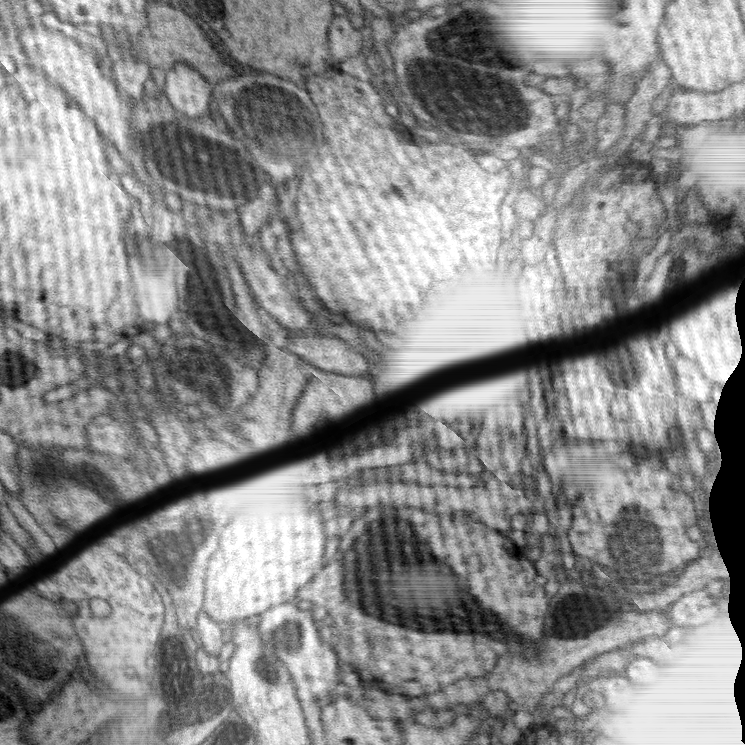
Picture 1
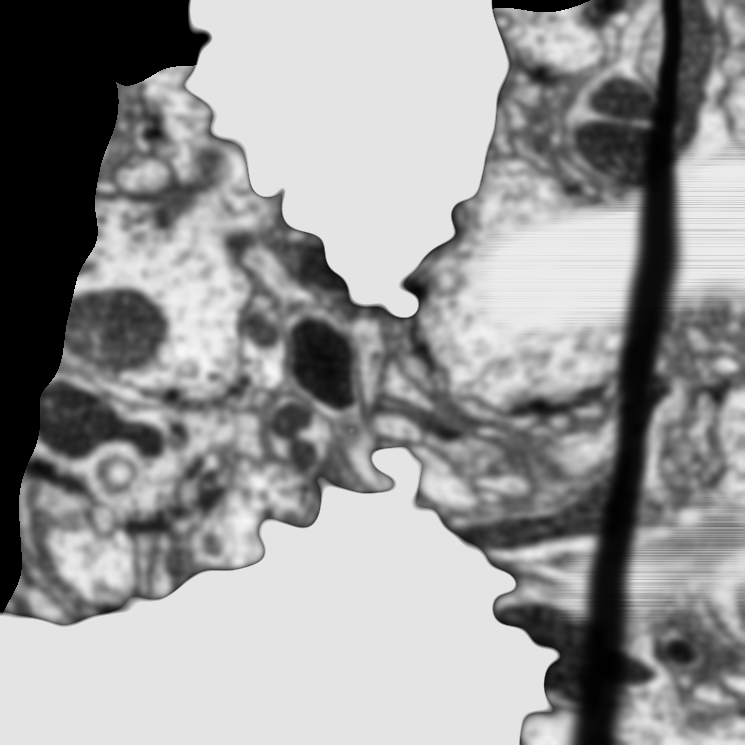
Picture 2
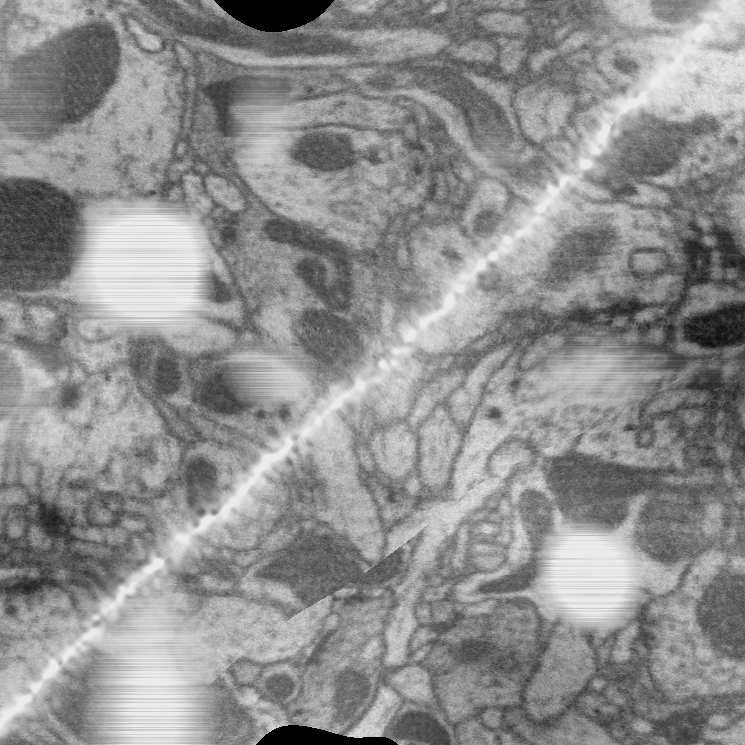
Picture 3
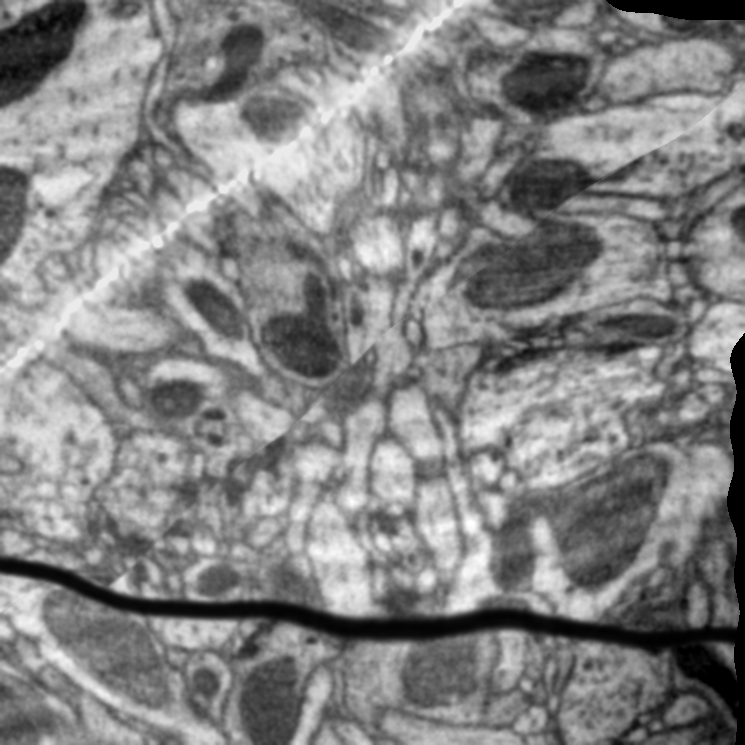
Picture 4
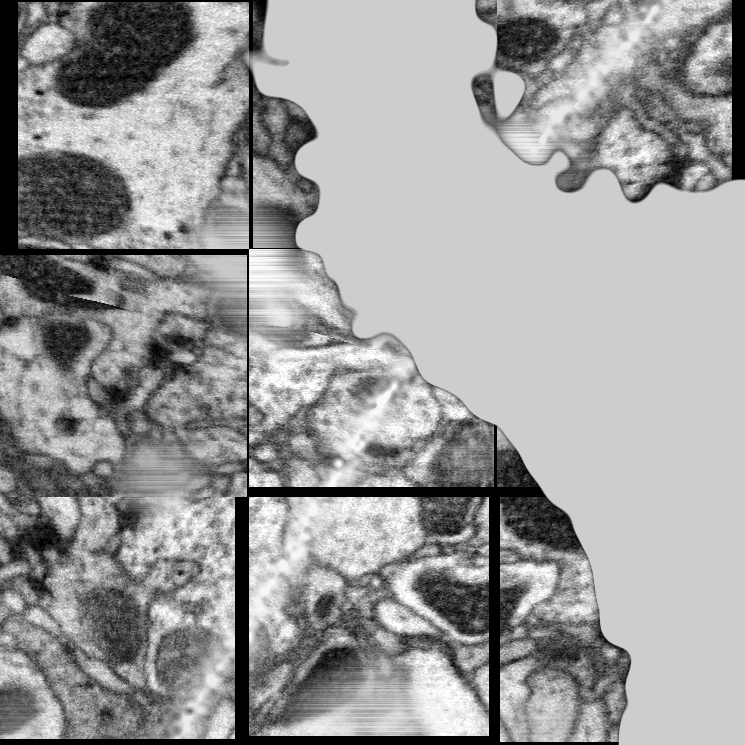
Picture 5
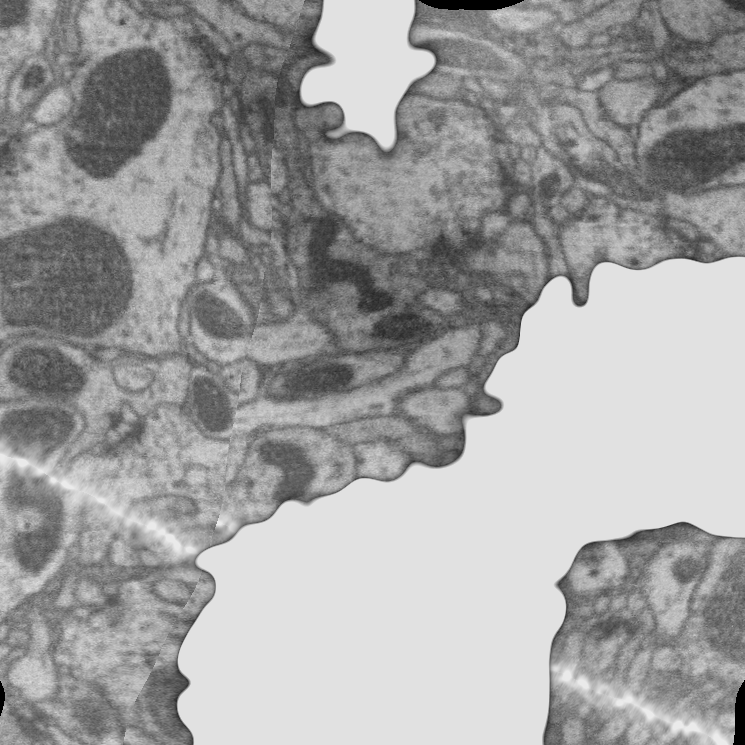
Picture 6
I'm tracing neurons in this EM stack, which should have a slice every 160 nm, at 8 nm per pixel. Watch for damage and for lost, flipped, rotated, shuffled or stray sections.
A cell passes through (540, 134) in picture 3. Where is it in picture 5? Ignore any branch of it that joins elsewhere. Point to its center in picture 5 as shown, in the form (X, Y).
(696, 8)

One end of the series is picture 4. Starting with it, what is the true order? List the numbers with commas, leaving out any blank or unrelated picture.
4, 3, 6, 5, 2, 1

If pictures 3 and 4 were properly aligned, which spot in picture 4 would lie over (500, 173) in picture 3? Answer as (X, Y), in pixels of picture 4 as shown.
(447, 188)

